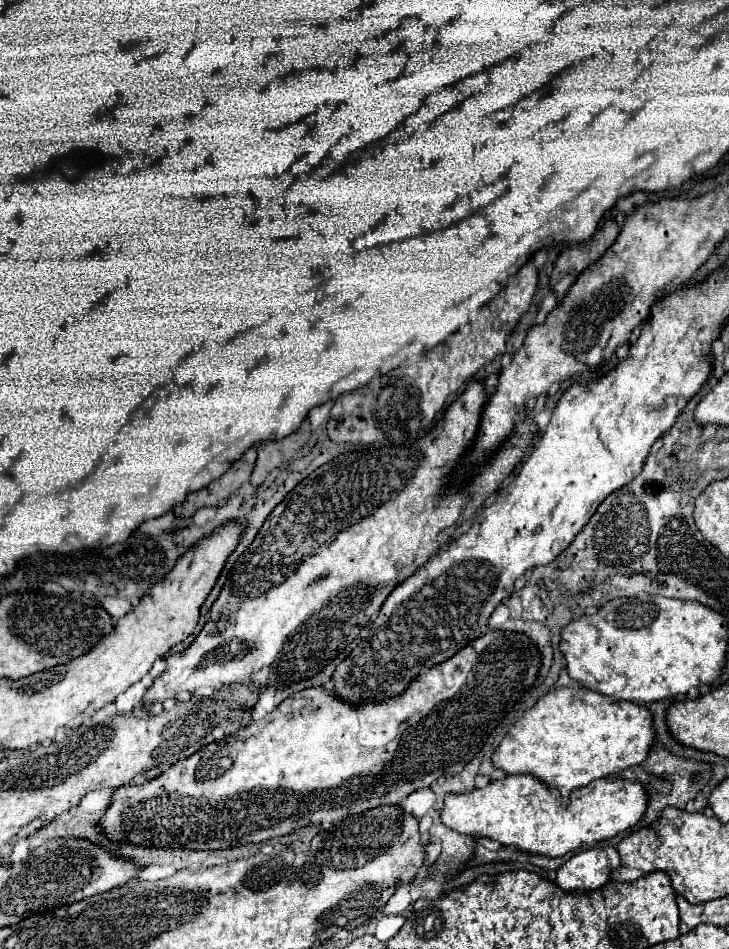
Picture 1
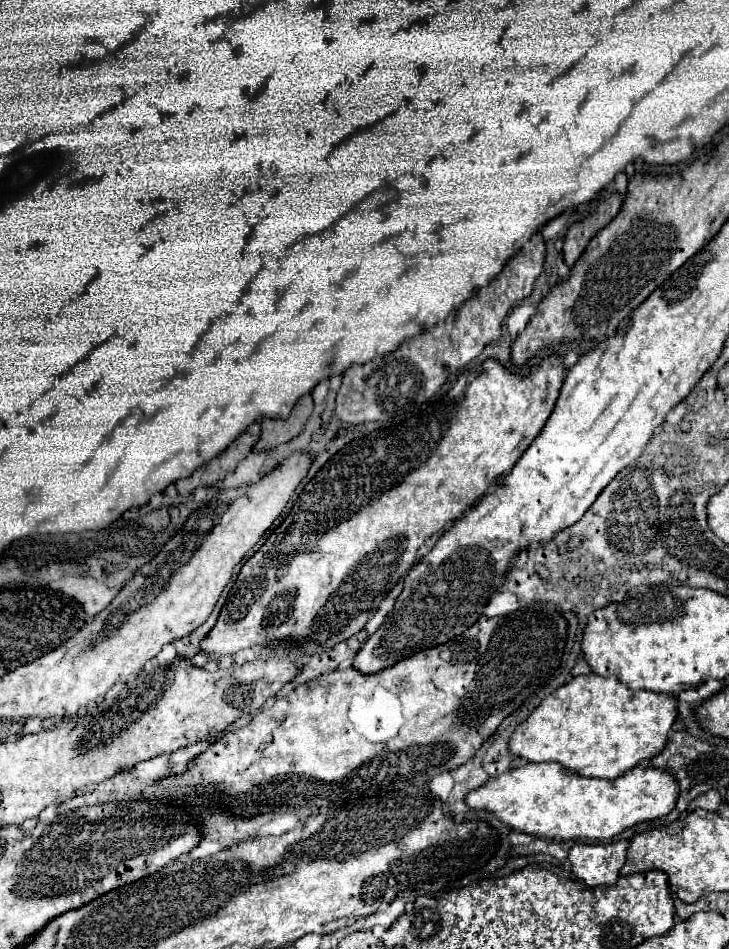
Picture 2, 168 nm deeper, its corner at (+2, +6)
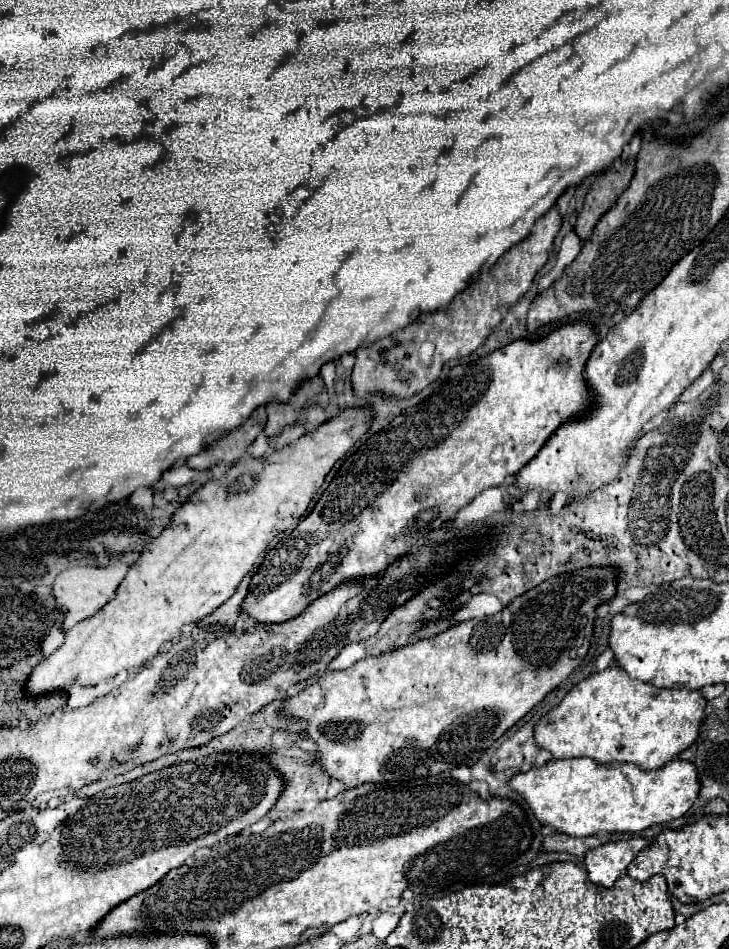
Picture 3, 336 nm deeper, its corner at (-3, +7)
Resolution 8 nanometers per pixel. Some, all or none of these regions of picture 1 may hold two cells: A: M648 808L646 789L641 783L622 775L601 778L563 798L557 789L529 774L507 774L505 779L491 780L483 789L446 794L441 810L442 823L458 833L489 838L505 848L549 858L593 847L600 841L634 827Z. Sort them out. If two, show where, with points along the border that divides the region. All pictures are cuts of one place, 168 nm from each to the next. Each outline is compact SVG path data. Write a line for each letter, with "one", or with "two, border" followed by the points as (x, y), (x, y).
A: one

